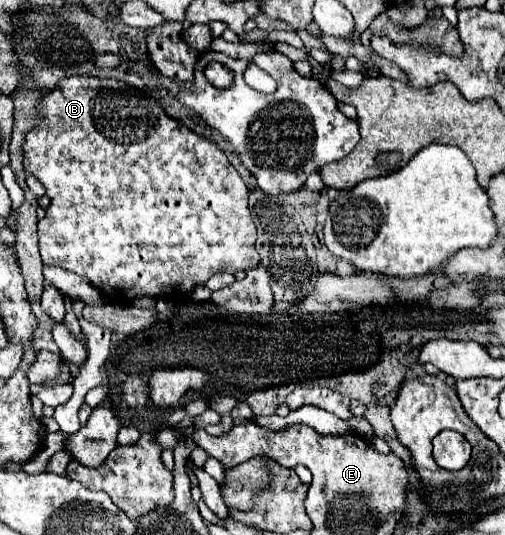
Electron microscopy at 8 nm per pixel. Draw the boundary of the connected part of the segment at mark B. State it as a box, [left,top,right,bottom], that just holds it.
[23,78,259,302]

